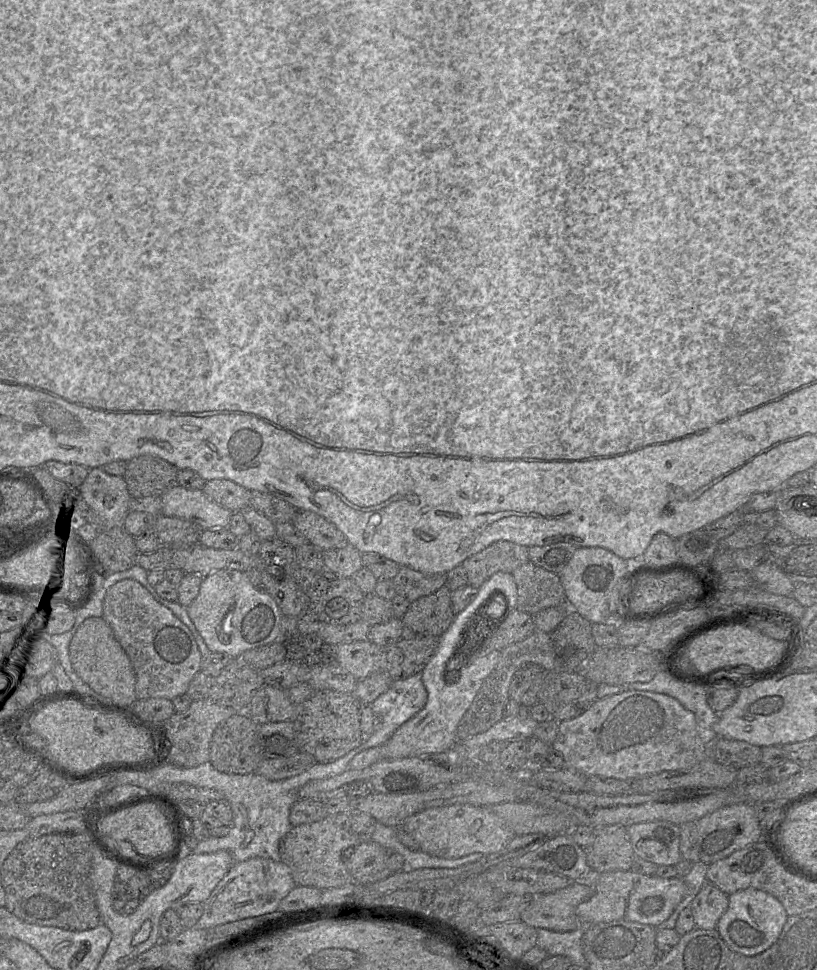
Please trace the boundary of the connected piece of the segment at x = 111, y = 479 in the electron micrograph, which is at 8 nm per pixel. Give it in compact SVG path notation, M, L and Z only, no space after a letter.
M101 467L89 470L76 494L99 519L99 532L123 527L131 511L131 498L123 476L107 474Z

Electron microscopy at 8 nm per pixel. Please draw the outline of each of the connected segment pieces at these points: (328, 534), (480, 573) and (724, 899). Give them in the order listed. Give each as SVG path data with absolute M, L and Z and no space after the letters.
M296 511L293 525L308 543L320 550L338 549L347 544L344 535L329 521L310 511Z
M497 541L462 563L468 584L478 588L497 572L512 573L528 561L528 547L509 541Z
M706 883L689 905L696 928L716 929L720 917L728 908L728 897L716 886Z

